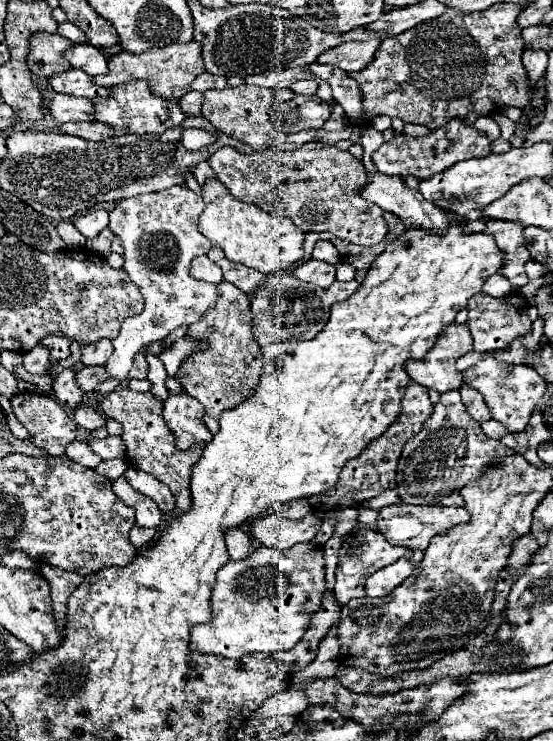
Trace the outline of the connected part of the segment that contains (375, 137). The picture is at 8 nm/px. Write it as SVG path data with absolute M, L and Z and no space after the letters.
M368 125L364 131L362 131L362 147L364 147L364 165L370 165L370 169L374 167L374 163L372 163L372 159L370 159L370 155L384 143L384 139L382 139L382 133L380 131L376 131L372 125Z

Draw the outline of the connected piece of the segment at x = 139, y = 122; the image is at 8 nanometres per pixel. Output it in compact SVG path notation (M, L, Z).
M130 81L130 83L116 85L116 87L112 87L110 97L94 99L94 103L96 103L96 107L94 107L96 121L102 121L102 123L108 123L108 125L116 127L118 135L126 135L126 133L164 133L170 127L182 125L182 121L188 117L176 101L150 93L150 85L146 85L146 81Z

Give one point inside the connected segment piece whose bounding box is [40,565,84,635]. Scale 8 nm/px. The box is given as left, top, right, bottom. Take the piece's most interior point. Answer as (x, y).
(62, 583)

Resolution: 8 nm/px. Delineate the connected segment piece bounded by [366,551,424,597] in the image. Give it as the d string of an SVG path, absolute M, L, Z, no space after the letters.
M410 551L402 559L398 559L394 565L388 565L386 569L380 569L378 573L370 575L366 579L366 595L368 597L384 597L386 593L392 593L422 561L422 551Z

